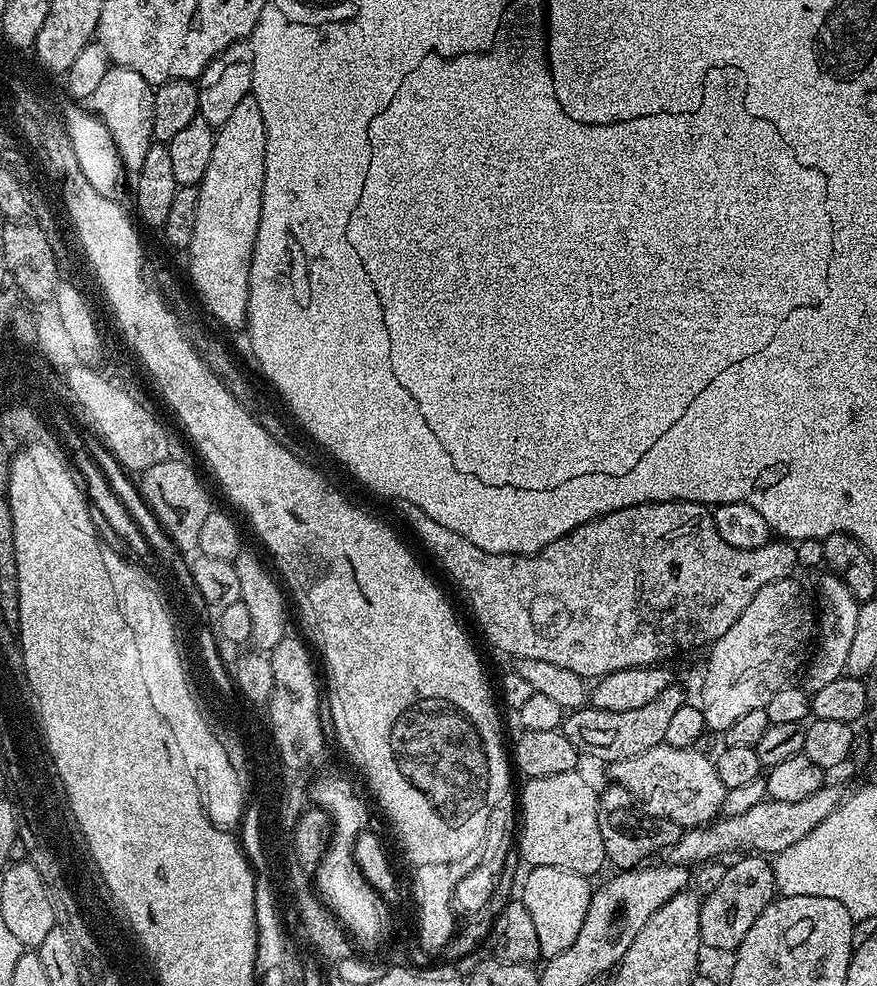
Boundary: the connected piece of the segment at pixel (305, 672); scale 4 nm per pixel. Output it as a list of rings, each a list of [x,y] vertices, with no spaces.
[[[285,634],[270,649],[270,659],[274,666],[274,690],[268,699],[266,715],[270,729],[277,735],[271,743],[278,750],[278,758],[286,759],[291,765],[303,765],[305,761],[309,761],[317,753],[317,749],[320,749],[320,742],[326,738],[320,725],[322,688],[319,683],[316,685],[318,668],[316,664],[312,665],[314,656],[309,645],[297,636]]]

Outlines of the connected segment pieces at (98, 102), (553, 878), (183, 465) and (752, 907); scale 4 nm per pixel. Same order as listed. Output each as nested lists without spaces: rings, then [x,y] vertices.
[[[109,67],[106,74],[102,74],[102,82],[94,89],[90,97],[90,108],[95,116],[105,124],[114,140],[118,155],[122,160],[129,177],[136,177],[146,162],[146,154],[154,143],[152,127],[154,126],[154,98],[153,85],[142,78],[142,74],[134,74],[129,68]]]
[[[558,866],[529,867],[527,871],[528,877],[522,880],[522,899],[526,910],[530,910],[530,918],[538,933],[538,950],[544,958],[557,956],[562,954],[562,950],[570,950],[570,946],[574,946],[574,938],[578,938],[582,922],[586,922],[586,910],[590,910],[593,885],[588,885],[591,884],[589,877]]]
[[[169,458],[139,473],[138,487],[155,523],[172,541],[180,555],[188,558],[199,553],[198,538],[206,523],[206,514],[214,510],[214,504],[199,474],[186,461]]]
[[[744,854],[727,865],[725,878],[715,887],[714,892],[703,897],[700,906],[700,942],[705,949],[717,948],[720,952],[735,953],[736,948],[746,938],[750,926],[758,919],[758,914],[777,895],[773,865],[763,855]]]

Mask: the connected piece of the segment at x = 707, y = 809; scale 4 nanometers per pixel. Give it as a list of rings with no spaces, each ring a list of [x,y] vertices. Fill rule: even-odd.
[[[662,743],[634,758],[617,760],[611,768],[611,779],[652,815],[649,817],[667,818],[677,829],[699,828],[712,823],[721,813],[726,793],[724,783],[718,778],[715,763],[696,748],[672,748]]]

